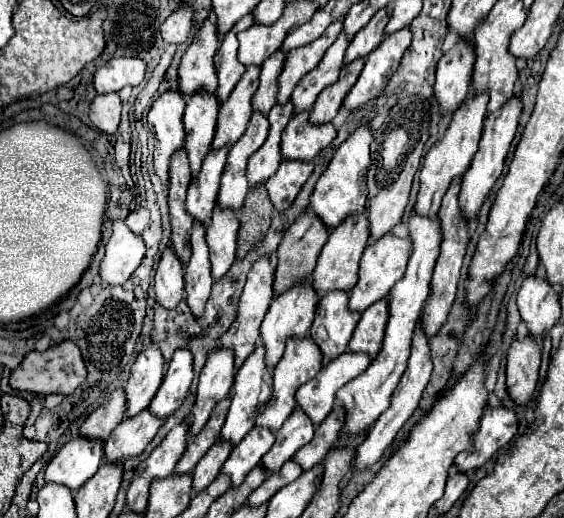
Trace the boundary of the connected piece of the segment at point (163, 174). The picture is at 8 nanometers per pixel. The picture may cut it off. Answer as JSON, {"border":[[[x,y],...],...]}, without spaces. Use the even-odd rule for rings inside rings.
{"border":[[[167,91],[153,101],[153,107],[147,115],[149,131],[155,137],[153,165],[165,189],[169,189],[169,161],[173,153],[183,149],[185,143],[183,109],[185,109],[183,95],[177,91]]]}

